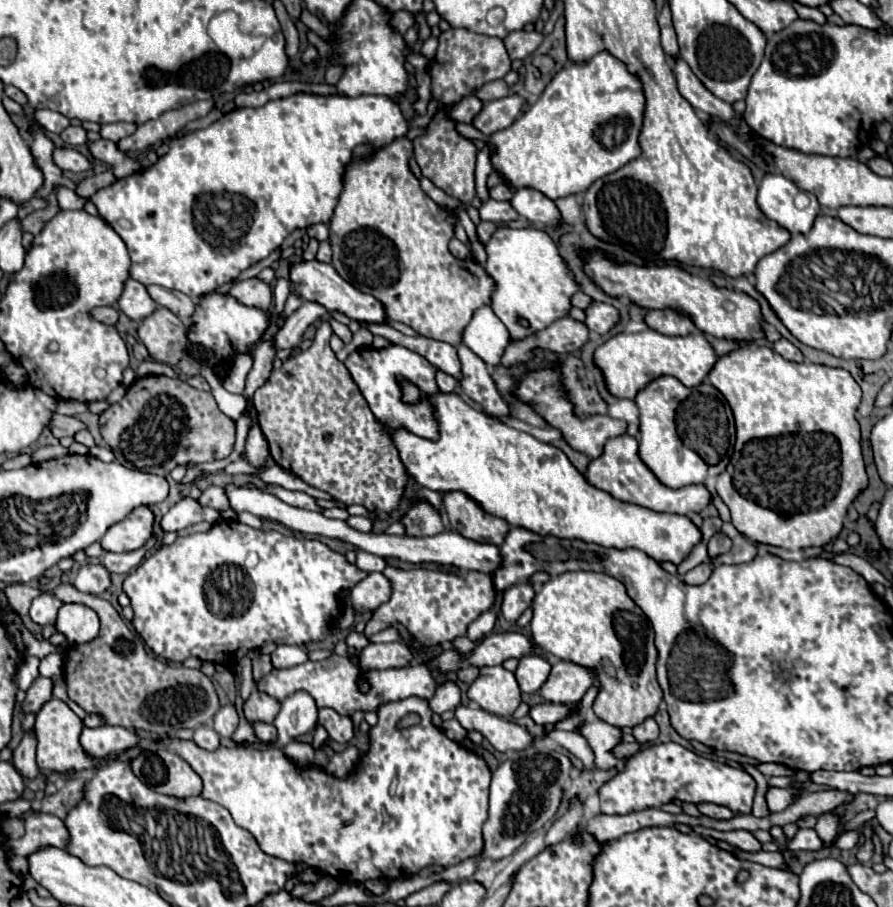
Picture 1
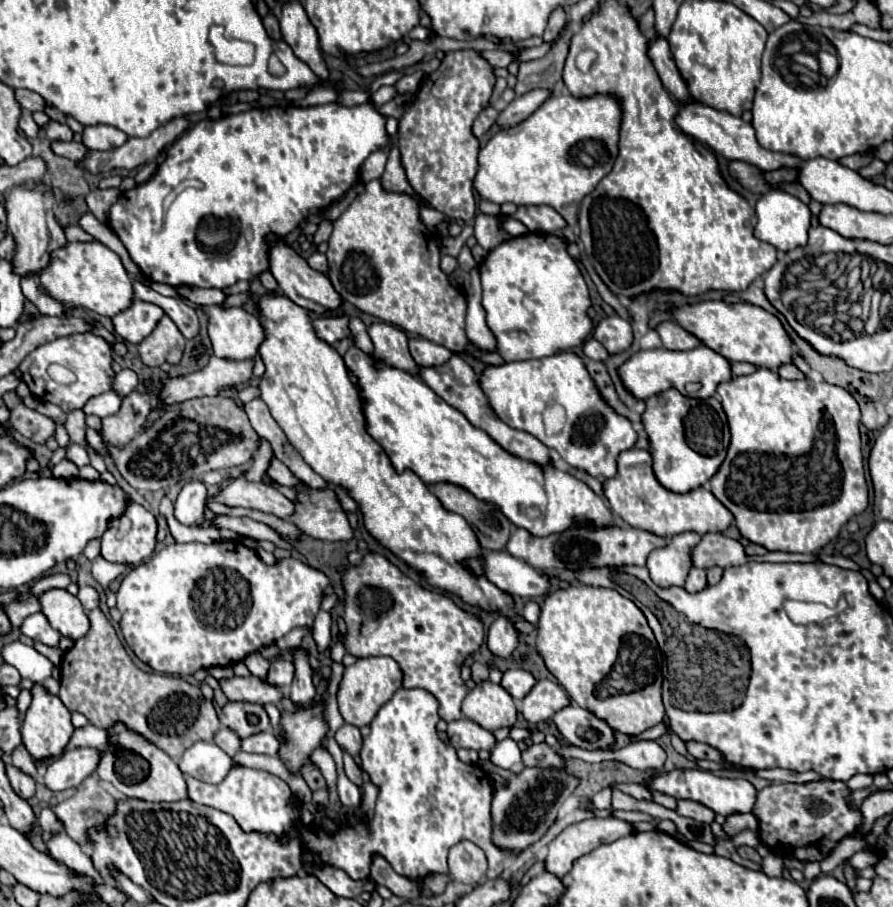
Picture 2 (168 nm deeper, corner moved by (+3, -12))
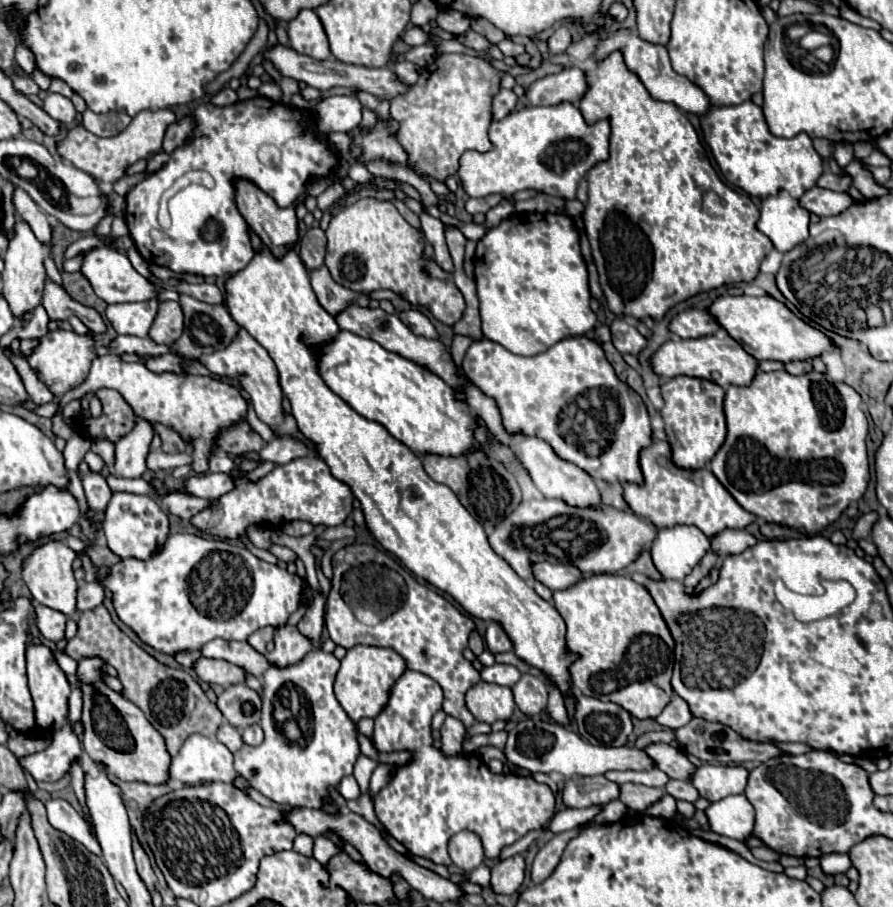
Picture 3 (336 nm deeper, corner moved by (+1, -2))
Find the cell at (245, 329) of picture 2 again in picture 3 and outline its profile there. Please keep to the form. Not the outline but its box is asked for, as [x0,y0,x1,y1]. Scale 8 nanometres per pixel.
[200,327,304,439]

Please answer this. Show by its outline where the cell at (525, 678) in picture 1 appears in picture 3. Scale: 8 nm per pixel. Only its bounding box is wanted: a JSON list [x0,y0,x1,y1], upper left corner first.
[480,663,522,687]

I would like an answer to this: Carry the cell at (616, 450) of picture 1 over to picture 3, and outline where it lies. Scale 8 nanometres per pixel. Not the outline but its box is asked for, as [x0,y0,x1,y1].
[624,441,756,537]

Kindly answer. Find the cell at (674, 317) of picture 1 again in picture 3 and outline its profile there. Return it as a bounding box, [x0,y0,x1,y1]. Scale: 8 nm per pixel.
[668,309,720,339]

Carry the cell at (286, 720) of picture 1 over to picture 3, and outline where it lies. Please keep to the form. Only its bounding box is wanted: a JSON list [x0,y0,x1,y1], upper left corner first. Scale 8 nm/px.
[298,593,326,649]

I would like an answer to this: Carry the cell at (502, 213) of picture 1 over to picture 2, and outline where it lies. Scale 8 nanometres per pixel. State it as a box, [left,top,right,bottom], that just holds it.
[502,217,528,237]

